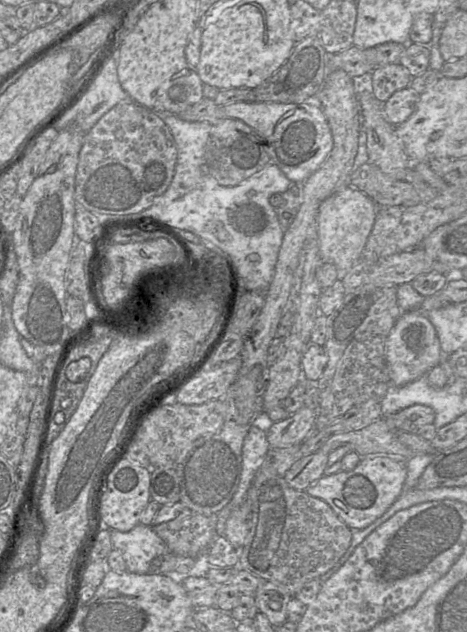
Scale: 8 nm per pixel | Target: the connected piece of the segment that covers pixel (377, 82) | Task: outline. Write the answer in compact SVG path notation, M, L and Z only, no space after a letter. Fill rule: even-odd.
M399 63L375 67L370 73L372 92L375 98L385 102L396 91L409 86L411 77Z

